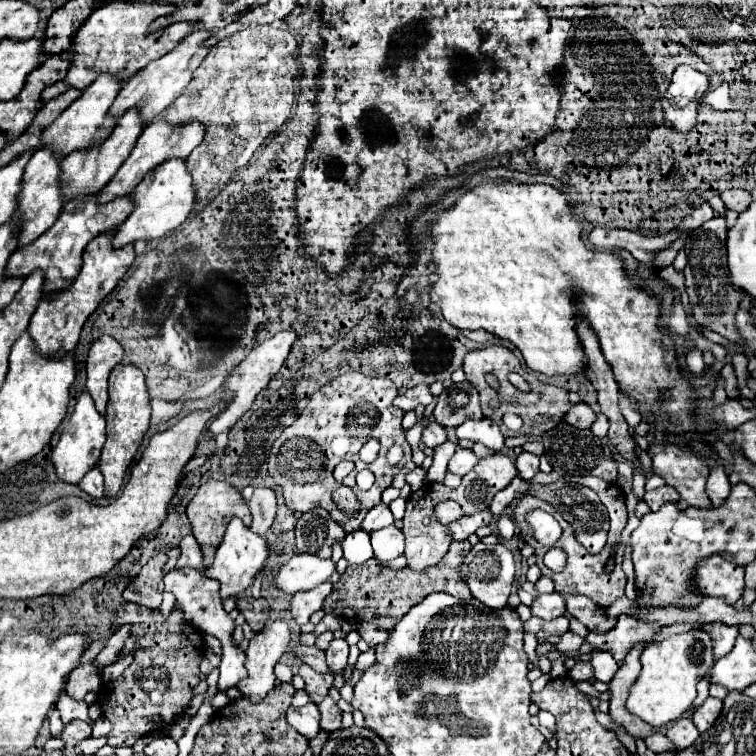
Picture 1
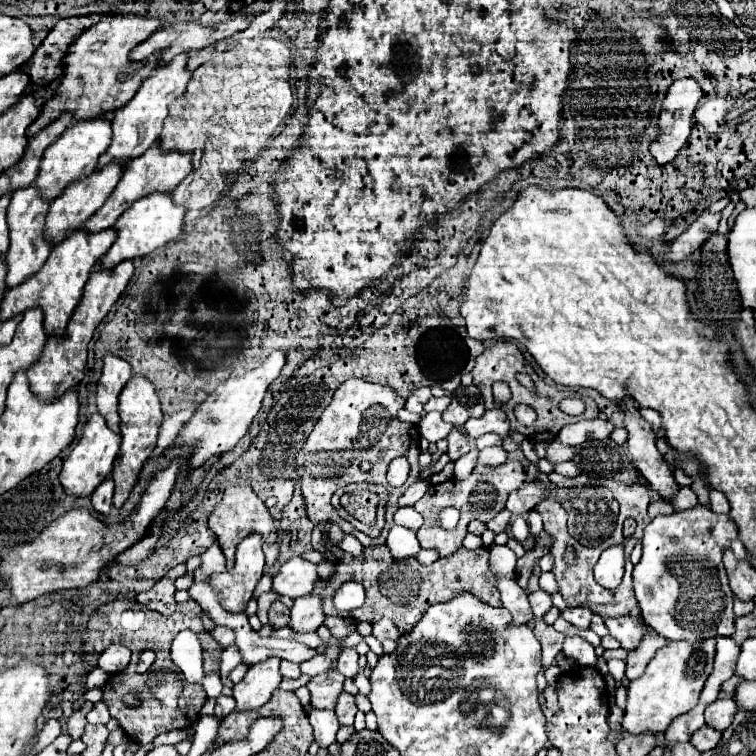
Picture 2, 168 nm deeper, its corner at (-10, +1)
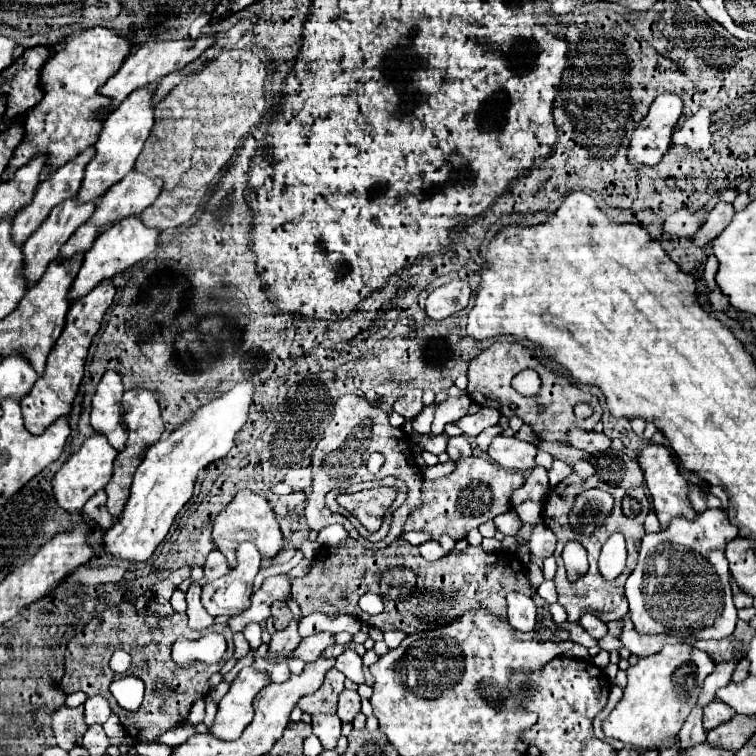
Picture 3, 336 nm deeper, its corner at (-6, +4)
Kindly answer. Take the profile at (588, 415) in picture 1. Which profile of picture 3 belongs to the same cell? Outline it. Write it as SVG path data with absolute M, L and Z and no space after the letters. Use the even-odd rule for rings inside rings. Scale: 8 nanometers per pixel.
M572 431L570 441L574 447L590 451L590 453L604 453L610 447L610 439L604 433L584 433L584 431Z

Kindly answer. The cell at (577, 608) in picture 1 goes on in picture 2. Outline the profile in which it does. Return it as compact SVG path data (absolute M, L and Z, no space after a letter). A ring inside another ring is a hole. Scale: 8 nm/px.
M618 616L618 618L604 618L608 632L622 644L624 650L634 650L642 640L646 626L632 616Z

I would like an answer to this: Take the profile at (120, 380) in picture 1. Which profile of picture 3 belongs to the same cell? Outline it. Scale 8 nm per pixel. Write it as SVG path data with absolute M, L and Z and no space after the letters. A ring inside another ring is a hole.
M132 389L132 391L126 391L124 393L124 423L126 423L126 429L128 429L128 443L126 443L126 449L122 453L118 453L116 461L114 461L114 477L112 481L106 485L106 495L108 495L108 511L112 517L120 517L122 511L124 511L124 505L130 497L130 485L132 485L132 477L134 477L134 471L136 467L140 465L142 461L142 455L148 447L152 447L160 435L164 433L164 423L162 423L162 417L160 417L160 407L158 407L158 401L154 397L154 393L146 391L146 389Z

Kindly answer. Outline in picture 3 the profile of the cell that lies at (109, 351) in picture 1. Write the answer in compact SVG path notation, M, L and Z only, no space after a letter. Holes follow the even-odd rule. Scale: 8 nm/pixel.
M106 371L96 389L90 411L90 425L94 433L104 435L118 453L124 449L128 439L122 421L122 395L124 395L124 385L120 375L116 371Z

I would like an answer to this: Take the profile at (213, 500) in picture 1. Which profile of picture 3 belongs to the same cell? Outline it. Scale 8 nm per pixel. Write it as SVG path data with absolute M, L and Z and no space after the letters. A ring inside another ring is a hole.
M242 489L234 497L234 501L216 517L212 537L214 537L216 549L228 559L228 567L230 569L236 567L236 547L240 543L244 543L244 541L252 541L258 547L260 555L266 557L266 559L276 557L280 553L282 545L284 545L282 533L280 533L280 527L278 527L278 521L276 521L274 511L272 511L272 505L268 503L266 497L256 495L250 489Z

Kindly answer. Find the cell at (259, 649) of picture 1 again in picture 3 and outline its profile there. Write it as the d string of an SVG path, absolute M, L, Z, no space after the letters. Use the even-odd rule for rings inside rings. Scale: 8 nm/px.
M244 667L236 681L232 681L230 691L220 699L216 719L210 733L222 741L234 741L254 717L252 701L256 693L270 683L266 673L258 673L252 667Z

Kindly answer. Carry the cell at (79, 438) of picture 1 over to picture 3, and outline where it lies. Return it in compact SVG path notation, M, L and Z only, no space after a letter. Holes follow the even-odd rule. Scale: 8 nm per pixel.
M92 435L90 439L84 441L84 445L80 447L78 453L74 453L64 465L62 469L54 475L52 479L52 493L56 497L58 507L62 507L64 511L76 513L84 507L84 503L100 489L104 489L108 485L108 481L112 479L112 463L116 459L118 453L112 451L110 443L106 441L104 435Z

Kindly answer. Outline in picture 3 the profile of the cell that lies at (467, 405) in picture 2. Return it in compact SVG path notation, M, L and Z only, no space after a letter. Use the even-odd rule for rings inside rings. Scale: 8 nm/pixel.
M464 393L462 397L454 399L446 399L444 403L436 405L434 407L434 421L432 421L432 435L440 435L446 427L446 423L450 421L458 421L460 417L464 417L468 413L468 407L470 407L470 397Z

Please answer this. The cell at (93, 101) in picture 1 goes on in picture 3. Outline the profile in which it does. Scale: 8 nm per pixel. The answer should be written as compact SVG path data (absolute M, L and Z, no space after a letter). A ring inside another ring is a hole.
M88 147L84 153L80 153L78 157L74 157L74 159L72 159L70 163L66 163L64 167L52 171L52 173L48 175L48 179L38 185L32 203L30 203L28 207L24 207L22 211L18 211L18 215L14 217L14 223L12 223L12 239L14 239L14 243L18 243L18 245L22 247L22 245L26 243L26 239L42 225L42 221L46 221L46 217L50 215L50 211L52 211L56 205L60 205L62 201L72 199L72 197L78 195L78 189L80 189L82 179L84 179L84 169L86 169L86 165L88 165L88 161L90 161L92 157L94 157L94 147Z

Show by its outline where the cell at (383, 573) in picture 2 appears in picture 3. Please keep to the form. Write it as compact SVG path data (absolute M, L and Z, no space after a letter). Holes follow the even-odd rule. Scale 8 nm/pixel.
M348 537L344 545L336 545L336 547L322 547L316 557L312 559L310 571L304 577L298 577L292 581L292 599L298 601L302 615L310 615L310 613L324 613L328 617L338 617L338 615L352 615L372 627L378 627L382 631L404 631L404 633L420 633L420 631L428 631L428 629L436 629L436 627L444 627L448 623L452 623L454 619L462 617L468 611L476 611L480 607L484 607L488 613L506 619L506 595L510 591L518 591L518 593L526 593L526 595L534 595L536 587L532 587L526 567L522 565L520 559L514 557L508 559L502 553L486 553L482 547L468 547L464 553L456 553L452 551L448 557L440 559L440 561L426 561L418 547L410 545L406 539L398 537L392 545L372 551L372 549L364 549L356 539ZM364 593L376 593L382 597L384 601L384 611L380 615L368 615L358 607L358 599Z

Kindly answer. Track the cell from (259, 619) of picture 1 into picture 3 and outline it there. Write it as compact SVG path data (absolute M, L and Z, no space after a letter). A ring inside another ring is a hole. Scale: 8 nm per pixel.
M278 601L278 603L274 603L274 607L272 607L272 619L274 619L274 627L276 627L276 629L286 629L288 623L292 621L292 611L288 609L286 603Z

